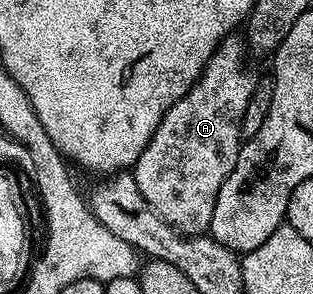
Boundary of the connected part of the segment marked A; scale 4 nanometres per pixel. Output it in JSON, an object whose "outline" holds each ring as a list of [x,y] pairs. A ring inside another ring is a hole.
{"outline":[[[240,35],[225,37],[215,54],[211,54],[203,74],[193,83],[193,88],[187,90],[187,94],[183,94],[183,98],[179,98],[179,102],[172,104],[163,114],[155,134],[151,134],[143,154],[139,154],[137,163],[131,169],[139,194],[143,194],[147,206],[151,206],[151,210],[155,210],[155,214],[163,218],[163,222],[187,236],[208,233],[211,218],[215,214],[215,198],[219,198],[219,190],[227,174],[231,174],[237,155],[241,153],[243,114],[259,83],[258,77],[249,73],[245,56],[247,57],[247,45]]]}

